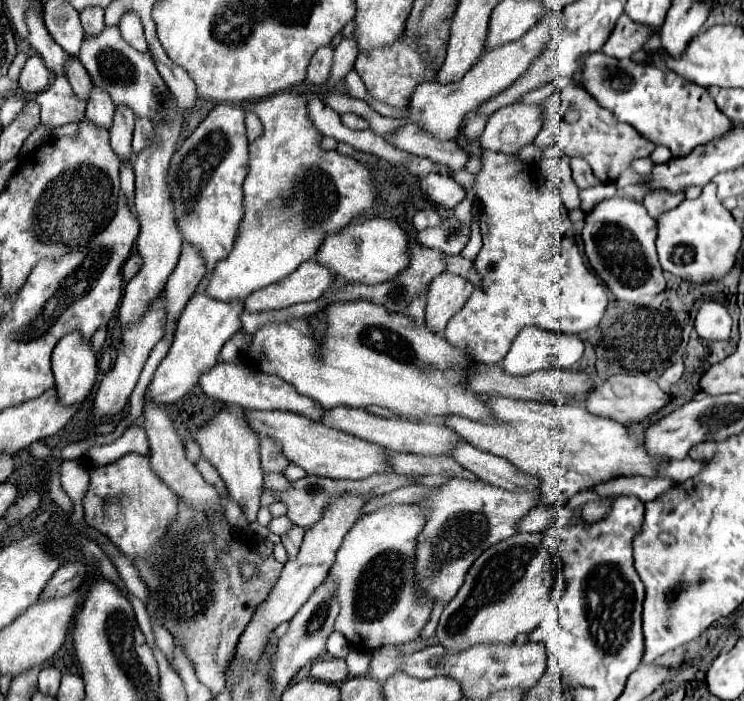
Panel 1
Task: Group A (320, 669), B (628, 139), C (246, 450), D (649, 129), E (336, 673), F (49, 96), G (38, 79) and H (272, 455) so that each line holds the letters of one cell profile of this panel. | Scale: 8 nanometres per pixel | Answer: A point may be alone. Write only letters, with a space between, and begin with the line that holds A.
A E
B
C
D
F
G
H

